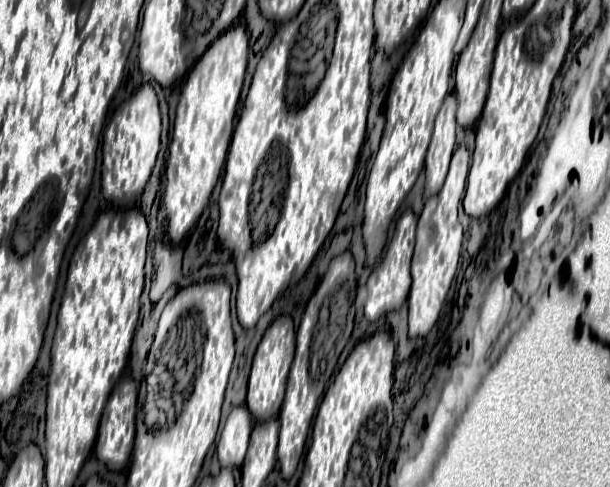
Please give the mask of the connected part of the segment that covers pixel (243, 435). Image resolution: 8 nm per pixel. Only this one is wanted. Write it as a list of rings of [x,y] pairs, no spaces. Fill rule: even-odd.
[[[247,407],[233,409],[231,415],[227,417],[221,439],[217,443],[217,455],[219,455],[221,467],[241,467],[243,465],[251,429],[253,429],[253,421],[251,421]]]

